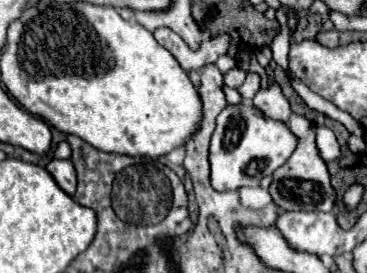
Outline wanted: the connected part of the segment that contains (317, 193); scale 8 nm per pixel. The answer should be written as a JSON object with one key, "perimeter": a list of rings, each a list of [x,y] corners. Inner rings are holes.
{"perimeter":[[[292,115],[288,125],[292,125],[292,129],[296,129],[296,137],[300,137],[300,145],[296,147],[292,157],[286,161],[286,165],[276,169],[276,173],[272,175],[270,195],[276,203],[276,207],[280,211],[332,211],[334,203],[336,203],[336,191],[330,183],[328,165],[320,157],[320,151],[316,147],[314,125],[300,115]]]}

